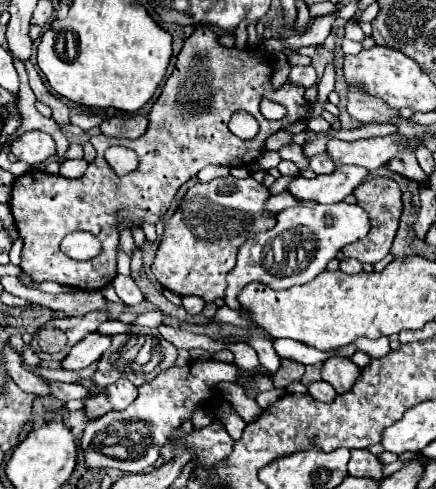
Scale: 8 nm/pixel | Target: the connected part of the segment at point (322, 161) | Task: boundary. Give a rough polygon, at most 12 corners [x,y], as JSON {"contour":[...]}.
{"contour":[[328,154],[310,158],[310,168],[316,174],[332,174],[336,166]]}

